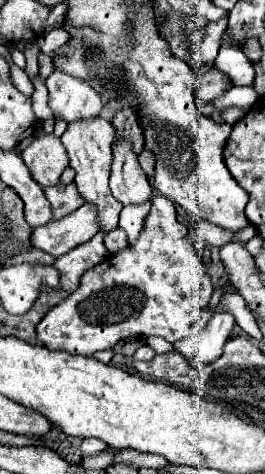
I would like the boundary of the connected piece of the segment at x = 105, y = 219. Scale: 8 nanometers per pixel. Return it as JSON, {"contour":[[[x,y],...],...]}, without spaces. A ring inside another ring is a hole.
{"contour":[[[99,117],[99,119],[87,119],[87,123],[71,123],[67,131],[61,137],[61,143],[69,155],[69,167],[75,169],[75,185],[79,195],[85,199],[85,203],[95,205],[97,209],[97,221],[99,221],[99,233],[109,233],[119,223],[121,203],[111,195],[109,191],[109,171],[111,171],[111,145],[113,145],[115,129],[113,125]]]}

